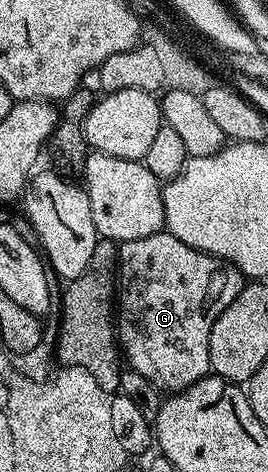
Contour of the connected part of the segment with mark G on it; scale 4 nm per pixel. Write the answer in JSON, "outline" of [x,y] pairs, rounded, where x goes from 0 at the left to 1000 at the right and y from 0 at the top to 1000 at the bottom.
{"outline":[[[627,489],[440,519],[433,703],[451,754],[552,811],[646,837],[787,788],[776,710],[791,684],[896,625],[910,602],[881,564],[672,515]]]}

